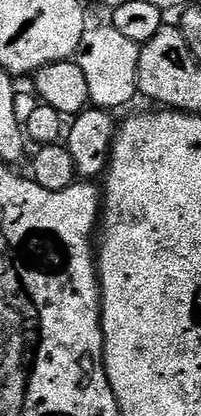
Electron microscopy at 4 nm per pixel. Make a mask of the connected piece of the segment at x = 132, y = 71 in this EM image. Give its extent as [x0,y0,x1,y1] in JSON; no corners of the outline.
[76,23,139,111]

